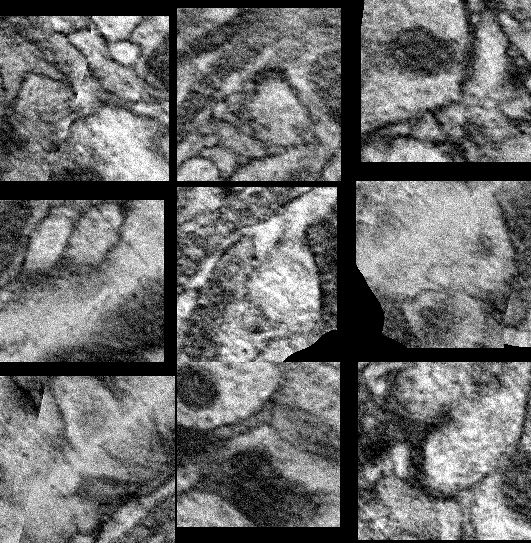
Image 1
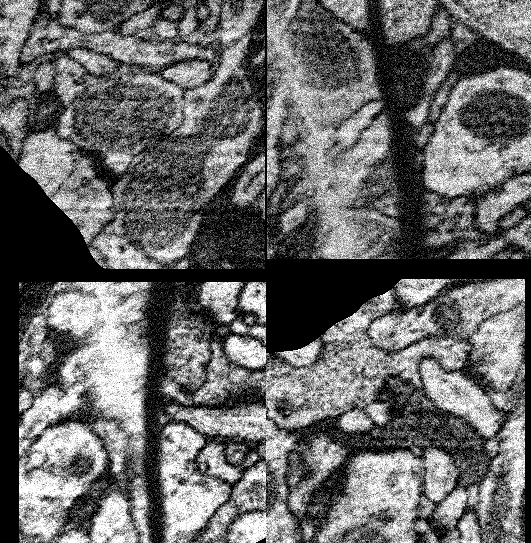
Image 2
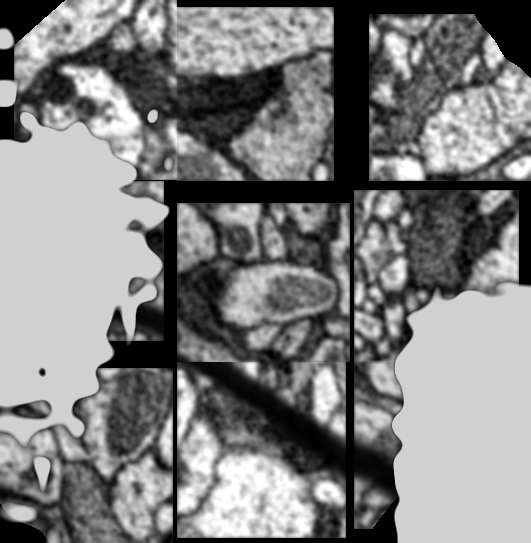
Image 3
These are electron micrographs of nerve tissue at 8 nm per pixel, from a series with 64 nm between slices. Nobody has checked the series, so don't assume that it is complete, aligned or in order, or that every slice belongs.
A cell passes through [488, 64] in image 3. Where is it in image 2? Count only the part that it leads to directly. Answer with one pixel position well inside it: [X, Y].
[455, 313]

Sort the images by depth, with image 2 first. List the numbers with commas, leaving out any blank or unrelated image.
2, 1, 3

